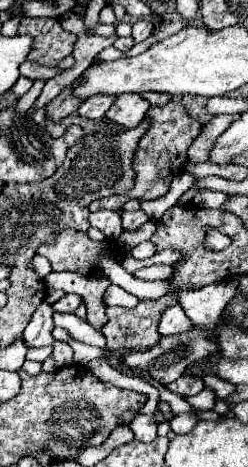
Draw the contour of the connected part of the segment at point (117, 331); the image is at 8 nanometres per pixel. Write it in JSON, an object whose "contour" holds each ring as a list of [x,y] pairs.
{"contour":[[[165,294],[159,300],[141,300],[137,308],[119,308],[107,306],[109,322],[101,328],[107,338],[107,346],[119,356],[123,356],[125,348],[149,348],[155,346],[161,334],[157,332],[159,318],[165,308],[177,302],[175,294]]]}

